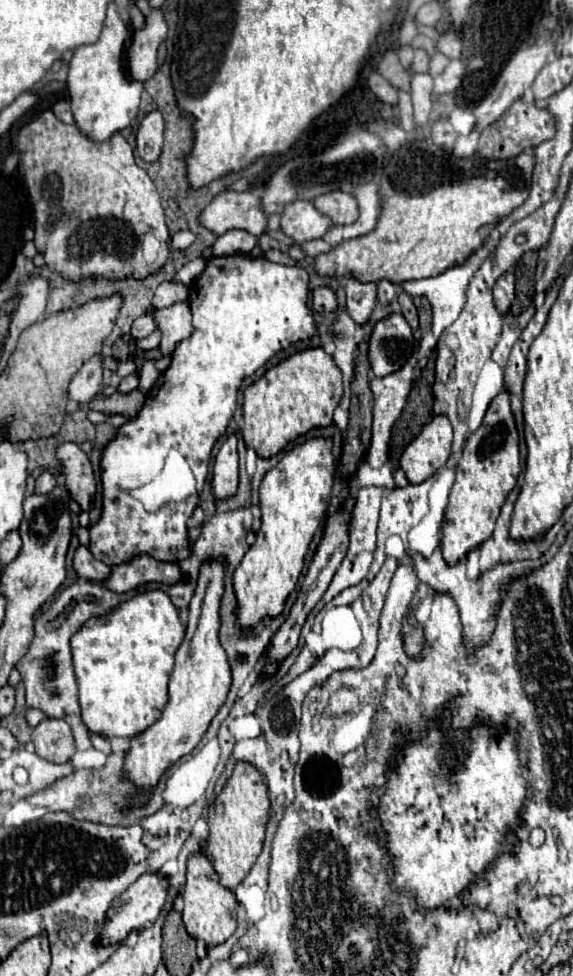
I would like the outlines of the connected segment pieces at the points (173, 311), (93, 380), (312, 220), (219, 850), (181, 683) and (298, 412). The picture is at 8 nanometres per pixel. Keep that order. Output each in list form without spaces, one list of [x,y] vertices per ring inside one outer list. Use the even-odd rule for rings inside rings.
[[[174,303],[166,309],[148,309],[148,313],[162,331],[160,353],[166,357],[172,355],[174,347],[192,333],[192,313],[188,303]]]
[[[94,355],[84,363],[84,367],[72,377],[68,387],[68,397],[76,403],[88,403],[102,387],[102,355]]]
[[[298,199],[284,207],[280,227],[286,237],[292,237],[296,243],[302,243],[308,239],[322,237],[332,227],[332,223],[310,201]]]
[[[240,761],[234,767],[232,777],[226,781],[220,795],[208,807],[208,841],[206,841],[206,857],[210,851],[212,865],[220,877],[224,887],[232,891],[244,879],[244,875],[254,865],[260,855],[264,831],[268,823],[268,787],[264,783],[264,775],[252,765]]]
[[[208,559],[200,565],[198,585],[194,589],[190,607],[188,607],[188,627],[184,641],[176,651],[176,665],[170,677],[170,699],[162,711],[162,717],[154,721],[146,731],[136,735],[130,743],[130,759],[126,759],[126,771],[130,771],[130,779],[142,791],[134,799],[136,805],[142,805],[148,797],[148,789],[152,789],[164,771],[176,763],[180,757],[192,753],[206,733],[212,717],[224,705],[232,675],[226,651],[220,643],[220,601],[224,595],[224,561]]]
[[[322,347],[298,351],[270,367],[258,381],[244,389],[244,443],[252,447],[258,457],[274,457],[292,439],[304,435],[308,429],[330,425],[340,397],[342,373],[332,355],[328,355]]]

